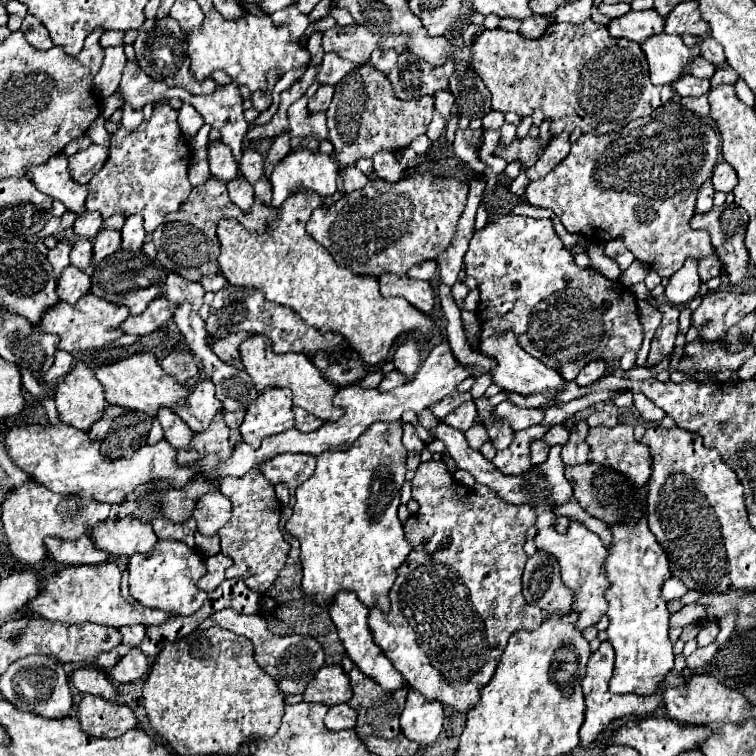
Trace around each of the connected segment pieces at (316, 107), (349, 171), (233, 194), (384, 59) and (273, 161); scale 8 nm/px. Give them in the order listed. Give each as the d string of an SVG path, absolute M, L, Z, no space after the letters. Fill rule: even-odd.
M322 84L318 88L318 92L310 98L308 102L308 110L310 112L326 112L330 102L332 102L332 96L334 96L334 86L328 86L328 84Z
M350 166L350 168L344 168L340 172L340 176L344 178L344 192L350 194L354 190L362 190L366 184L368 184L368 178L364 172L360 172L356 166Z
M242 176L228 184L228 194L230 194L230 200L238 204L242 210L248 210L254 202L254 188Z
M374 50L372 52L372 58L370 58L370 64L374 68L378 68L380 72L388 74L392 70L392 66L396 64L396 50Z
M282 132L282 134L274 140L274 144L270 146L270 150L268 150L266 158L264 158L264 174L270 176L272 170L274 170L274 166L276 166L290 150L292 150L292 148L290 148L290 134L288 134L288 132Z

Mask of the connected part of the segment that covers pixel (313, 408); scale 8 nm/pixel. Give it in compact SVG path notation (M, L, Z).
M252 334L248 340L244 340L244 344L240 344L240 362L244 364L244 370L252 376L258 392L262 392L268 386L280 386L280 388L286 386L294 394L294 406L308 410L320 420L338 420L342 416L342 408L336 408L332 404L332 396L338 392L338 388L332 382L328 382L304 354L298 352L274 354L272 344L266 336Z

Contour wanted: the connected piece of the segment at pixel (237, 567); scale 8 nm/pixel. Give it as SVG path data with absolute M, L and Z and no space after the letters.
M254 468L242 478L224 478L220 482L220 492L232 502L232 518L218 532L222 540L222 554L234 562L226 570L225 576L227 579L242 578L248 588L264 594L268 588L272 588L290 552L290 544L284 540L278 526L280 502L274 494L274 484L270 484L268 478Z

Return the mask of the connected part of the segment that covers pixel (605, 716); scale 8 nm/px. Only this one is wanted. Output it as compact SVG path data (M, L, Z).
M602 642L600 648L596 652L592 652L590 660L588 660L588 670L586 670L586 676L582 680L582 690L584 690L584 700L586 700L586 720L580 728L580 742L582 746L588 746L590 742L596 740L596 736L614 720L622 718L622 716L646 716L646 714L652 714L660 702L662 702L662 696L664 696L664 690L666 686L674 686L674 688L682 688L684 686L684 680L682 678L674 678L674 676L668 676L660 690L652 696L636 696L636 694L612 694L608 690L608 682L610 682L610 676L612 676L612 670L614 670L614 652L612 652L612 644Z

